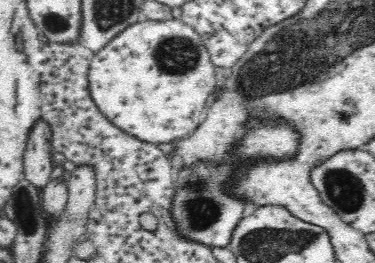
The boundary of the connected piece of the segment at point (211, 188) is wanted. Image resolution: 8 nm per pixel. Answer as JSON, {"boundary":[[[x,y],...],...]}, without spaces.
{"boundary":[[[196,164],[190,170],[180,170],[176,180],[176,198],[172,206],[172,216],[178,230],[200,244],[212,247],[227,247],[232,238],[232,230],[242,218],[244,204],[222,192],[224,184],[230,180],[234,166],[214,168],[208,164]]]}

